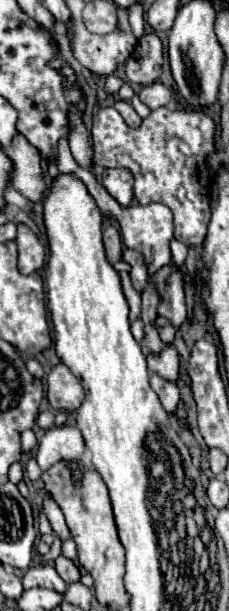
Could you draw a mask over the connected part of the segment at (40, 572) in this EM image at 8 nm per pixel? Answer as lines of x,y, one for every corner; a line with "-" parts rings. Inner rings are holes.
38,565
38,567
30,567
26,571
26,575
22,577
22,585
24,589
32,589
32,587
46,587
52,589
56,593
64,593
68,583
64,583
64,579
56,573
54,567
50,565

